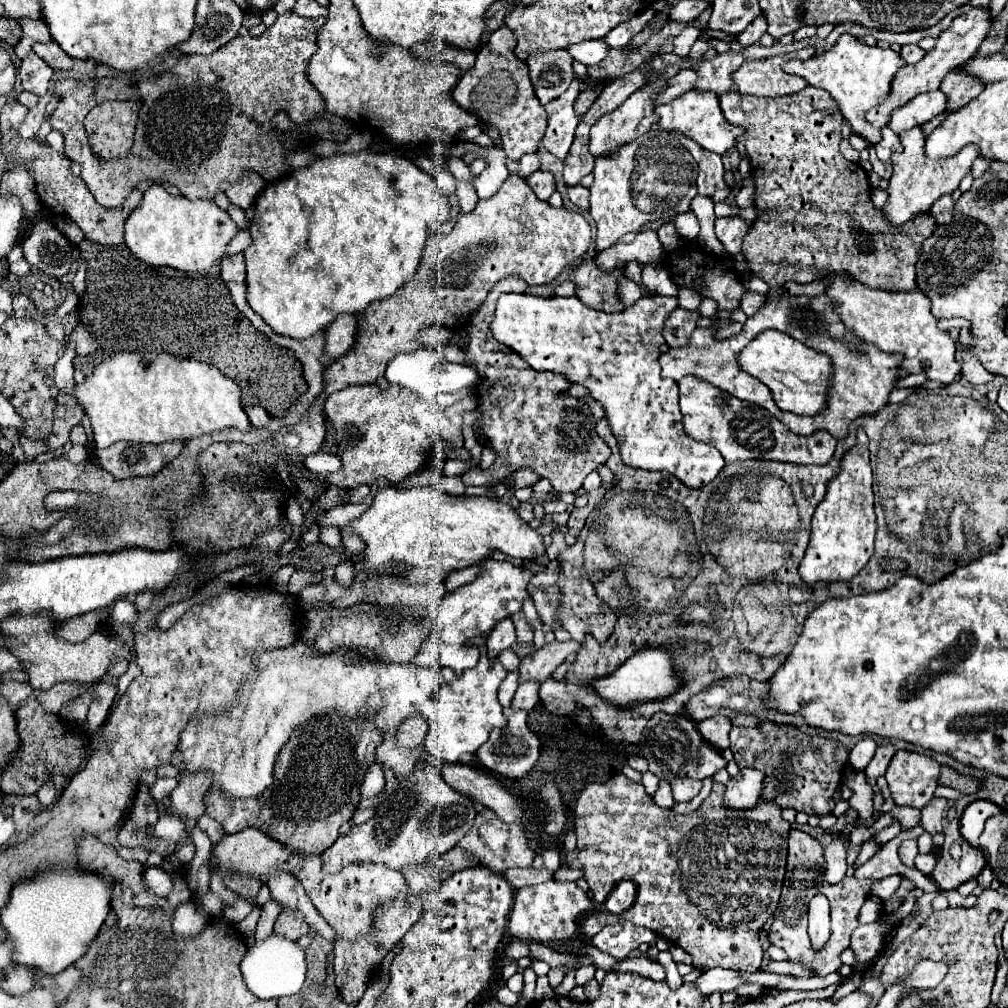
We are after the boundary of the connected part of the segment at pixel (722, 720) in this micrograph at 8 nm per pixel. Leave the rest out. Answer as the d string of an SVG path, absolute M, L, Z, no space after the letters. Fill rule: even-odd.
M711 716L705 718L697 724L701 736L713 744L713 748L717 750L725 750L729 748L729 730L731 730L731 720L727 716Z

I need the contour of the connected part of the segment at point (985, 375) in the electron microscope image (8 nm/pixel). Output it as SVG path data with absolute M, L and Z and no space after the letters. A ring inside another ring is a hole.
M967 344L967 350L965 350L963 356L961 356L961 378L967 380L969 384L975 384L975 386L977 386L977 384L987 384L987 382L991 382L995 374L987 372L987 370L979 364L979 360L977 360L975 356L969 356L967 352L969 352L969 344Z

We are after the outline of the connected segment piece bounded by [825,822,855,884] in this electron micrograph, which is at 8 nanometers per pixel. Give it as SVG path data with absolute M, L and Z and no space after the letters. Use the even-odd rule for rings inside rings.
M849 822L845 824L845 828L835 836L835 840L831 844L827 844L825 848L825 860L827 860L827 868L825 868L825 882L841 882L845 872L847 872L847 834L853 832L855 824Z

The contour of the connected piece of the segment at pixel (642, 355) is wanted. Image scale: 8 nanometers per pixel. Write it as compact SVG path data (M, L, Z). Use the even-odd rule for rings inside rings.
M501 294L497 300L495 320L491 322L493 336L519 352L523 360L535 370L551 370L565 374L567 380L589 388L591 396L605 406L607 420L621 446L621 458L625 464L643 470L663 470L687 484L689 488L701 488L709 484L725 466L723 456L711 444L695 442L683 432L683 416L679 410L679 386L671 378L661 376L661 346L665 344L663 326L669 314L677 308L675 296L649 294L639 298L631 308L623 312L603 312L589 308L577 296L535 296L535 294Z

